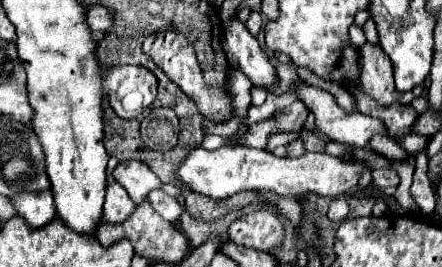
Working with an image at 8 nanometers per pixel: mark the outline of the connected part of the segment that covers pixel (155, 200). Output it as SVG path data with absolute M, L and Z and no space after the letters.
M154 189L148 197L150 197L150 203L152 203L154 211L170 223L176 223L180 219L180 215L184 213L184 205L180 205L176 201L176 197L162 193L162 189Z

